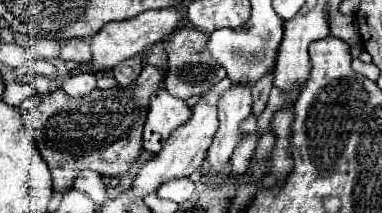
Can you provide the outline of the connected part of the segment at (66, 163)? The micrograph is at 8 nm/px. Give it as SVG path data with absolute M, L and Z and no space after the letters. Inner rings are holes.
M146 65L132 85L126 85L126 87L116 85L114 89L106 89L106 91L94 89L90 95L78 97L78 99L70 99L62 89L58 89L50 93L48 97L44 97L36 109L22 115L26 129L32 133L36 149L42 153L44 161L48 163L52 171L54 189L70 187L82 169L92 169L102 175L122 175L130 169L132 161L142 151L142 127L146 121L148 99L154 93L154 87L160 87L162 79L164 75L160 73L158 67Z

